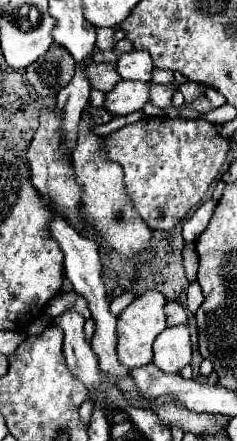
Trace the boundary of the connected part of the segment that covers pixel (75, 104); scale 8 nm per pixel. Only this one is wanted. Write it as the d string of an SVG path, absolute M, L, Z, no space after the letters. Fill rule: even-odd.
M95 47L91 51L91 55L83 61L77 63L77 71L71 79L69 85L65 85L59 93L57 93L57 105L63 109L63 127L65 127L65 151L71 153L73 147L75 147L75 141L77 141L77 121L81 117L81 111L83 107L89 103L89 93L91 93L91 83L87 79L85 73L85 67L87 67L87 61L93 59L93 55L99 51L99 47Z

